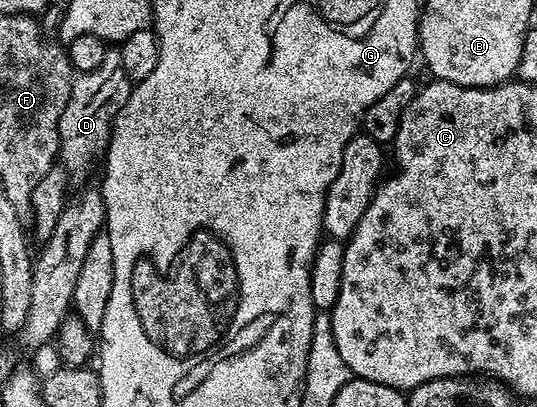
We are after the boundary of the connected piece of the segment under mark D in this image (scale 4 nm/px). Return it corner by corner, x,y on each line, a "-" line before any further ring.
108,49
101,68
93,72
79,74
71,83
69,100
65,112
61,112
59,125
58,161
67,169
72,179
83,178
91,170
95,157
106,155
111,139
111,129
115,127
115,117
121,112
125,100
129,100
133,83
125,76
118,49

